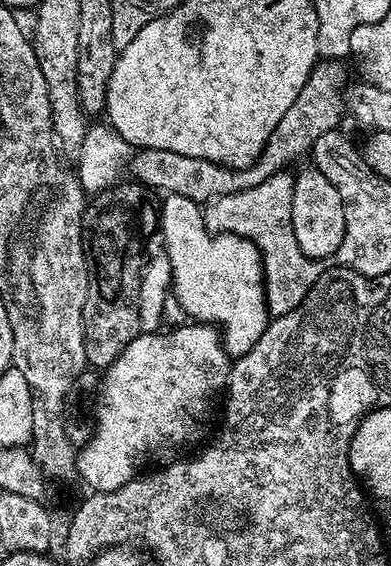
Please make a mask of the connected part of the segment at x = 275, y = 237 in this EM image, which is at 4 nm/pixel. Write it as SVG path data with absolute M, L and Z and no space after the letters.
M283 171L264 179L264 183L256 183L256 187L248 187L248 191L217 197L204 209L206 227L211 233L235 233L247 237L251 243L258 246L262 253L266 309L271 318L288 315L288 311L295 309L328 267L325 260L309 257L304 255L304 251L300 251L299 234L294 233L295 214L291 210L290 214L288 210L274 206L286 205L295 200L296 181L288 174L289 172Z

